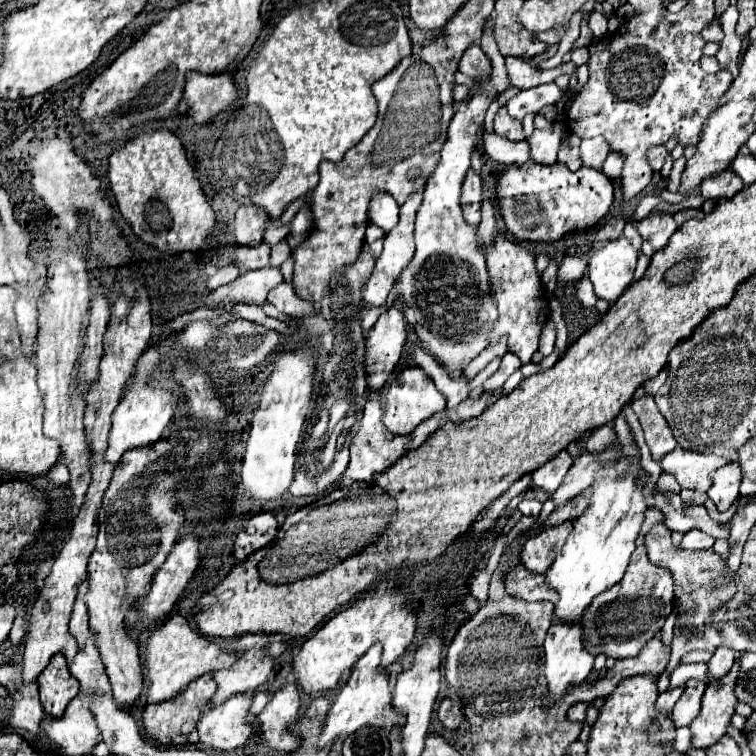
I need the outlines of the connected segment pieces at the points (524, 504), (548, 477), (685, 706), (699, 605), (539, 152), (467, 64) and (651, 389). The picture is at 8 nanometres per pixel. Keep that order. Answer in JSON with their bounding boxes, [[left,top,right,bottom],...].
[[518,500,542,516],[532,450,574,494],[672,680,706,726],[646,524,736,626],[528,122,564,164],[460,44,492,78],[644,368,668,394]]

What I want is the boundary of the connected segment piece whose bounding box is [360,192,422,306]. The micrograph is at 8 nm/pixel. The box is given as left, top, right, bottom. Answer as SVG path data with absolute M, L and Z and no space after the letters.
M416 192L406 200L406 204L400 206L400 222L394 230L390 230L386 234L384 250L382 250L380 258L376 260L374 272L370 274L368 282L364 284L364 294L362 294L362 302L360 302L362 306L384 306L390 288L398 280L398 274L410 264L410 258L414 256L414 234L412 234L414 232L414 216L416 216L416 210L418 210L420 202L422 202L422 192Z

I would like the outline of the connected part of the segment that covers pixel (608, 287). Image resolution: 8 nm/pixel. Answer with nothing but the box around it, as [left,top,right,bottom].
[588,236,638,302]

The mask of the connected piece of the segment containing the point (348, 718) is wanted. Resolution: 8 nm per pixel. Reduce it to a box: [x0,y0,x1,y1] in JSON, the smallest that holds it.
[318,644,404,748]

